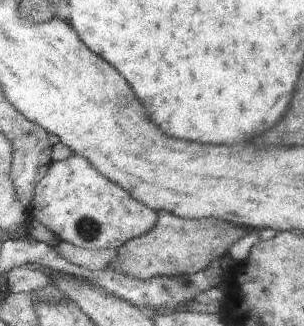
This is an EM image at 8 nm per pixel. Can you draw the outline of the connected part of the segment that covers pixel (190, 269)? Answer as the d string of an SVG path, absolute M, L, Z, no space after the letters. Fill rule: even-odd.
M156 210L156 212L158 218L153 229L144 236L126 241L116 250L116 256L109 266L127 276L145 281L156 280L157 277L194 274L209 267L208 264L213 262L215 255L225 255L233 243L247 234L247 229L229 222L221 223L219 220L217 225L215 218L196 220L180 218L165 210ZM217 231L219 235L215 235Z

